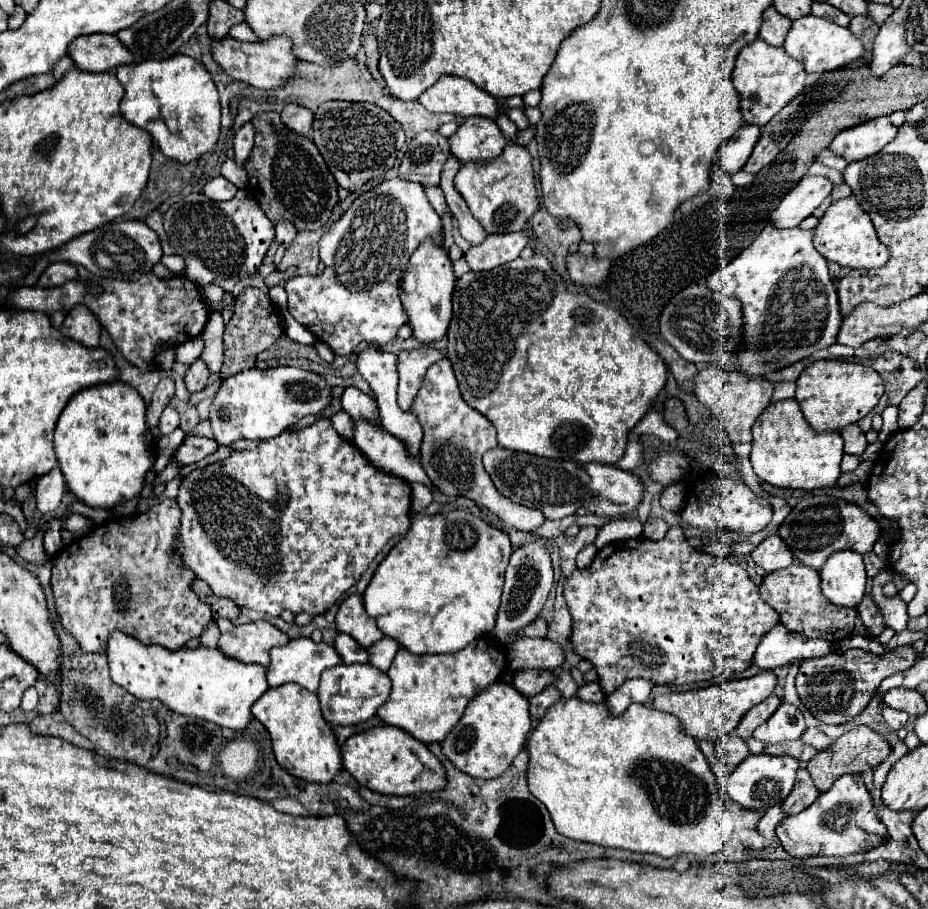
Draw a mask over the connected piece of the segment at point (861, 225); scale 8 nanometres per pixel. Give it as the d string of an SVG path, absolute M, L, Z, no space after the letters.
M853 196L841 198L827 208L815 228L813 244L827 260L833 260L847 268L877 268L889 260L889 250L879 242L869 214L861 210L859 202Z

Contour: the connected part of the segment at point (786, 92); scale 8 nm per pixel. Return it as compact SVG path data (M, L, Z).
M759 38L741 48L733 70L733 86L741 96L741 112L747 124L765 126L783 106L787 106L805 88L805 68L787 56L783 48L769 46Z

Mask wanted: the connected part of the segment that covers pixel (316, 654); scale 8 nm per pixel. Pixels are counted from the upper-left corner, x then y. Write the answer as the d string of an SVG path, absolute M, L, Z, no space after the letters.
M303 636L303 638L291 640L289 644L285 644L281 648L271 650L271 664L267 668L267 682L269 682L269 686L281 686L281 684L287 684L287 682L295 682L309 692L317 692L321 674L327 668L337 666L339 662L341 662L341 658L331 644L323 644L323 642L317 644L311 638Z

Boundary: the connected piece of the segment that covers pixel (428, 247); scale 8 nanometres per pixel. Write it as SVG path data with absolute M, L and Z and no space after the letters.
M429 240L423 242L411 256L409 266L401 278L399 298L407 314L407 324L413 330L413 336L423 344L431 346L447 334L451 320L451 294L455 288L455 274L451 260L443 248L433 246Z

